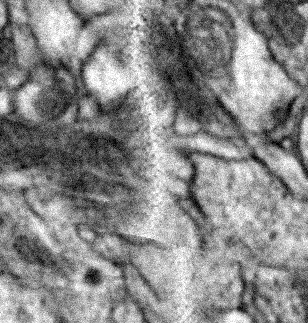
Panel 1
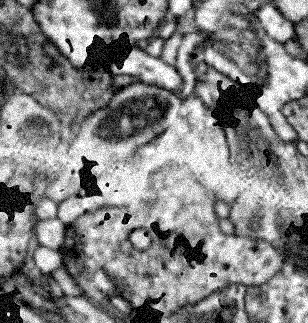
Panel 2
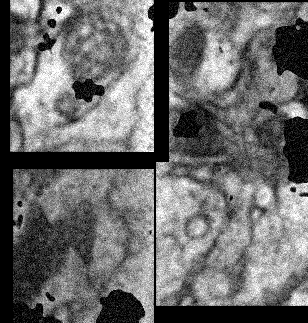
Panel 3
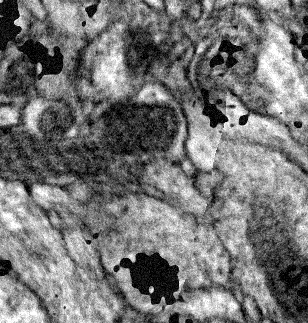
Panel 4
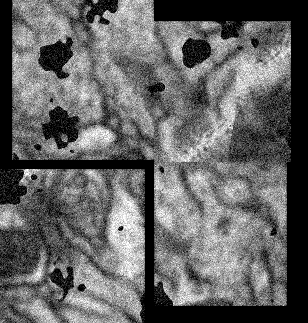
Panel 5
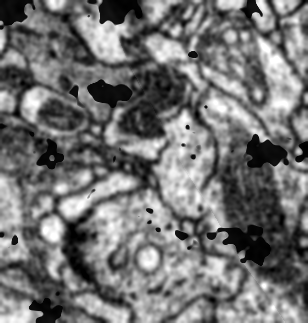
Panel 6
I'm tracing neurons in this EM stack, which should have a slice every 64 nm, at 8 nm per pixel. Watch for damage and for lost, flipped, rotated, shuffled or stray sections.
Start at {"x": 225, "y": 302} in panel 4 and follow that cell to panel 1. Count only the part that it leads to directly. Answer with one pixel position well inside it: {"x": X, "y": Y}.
{"x": 232, "y": 321}

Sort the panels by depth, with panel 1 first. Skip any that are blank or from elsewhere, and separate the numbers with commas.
1, 5, 4, 3, 6, 2

